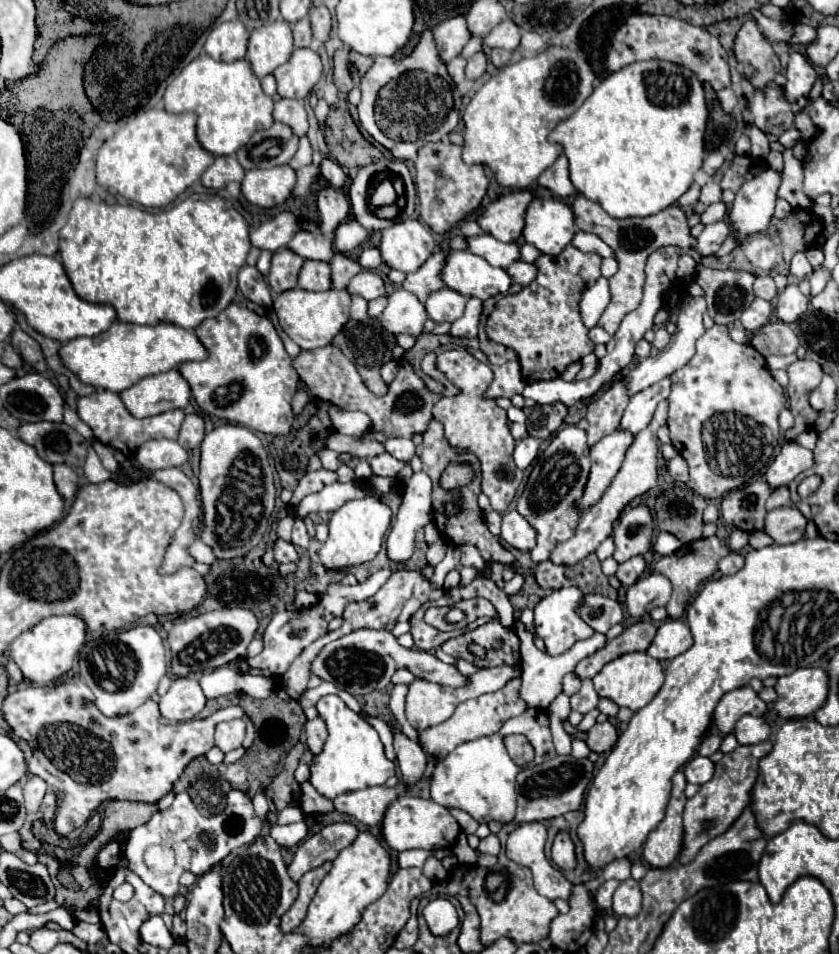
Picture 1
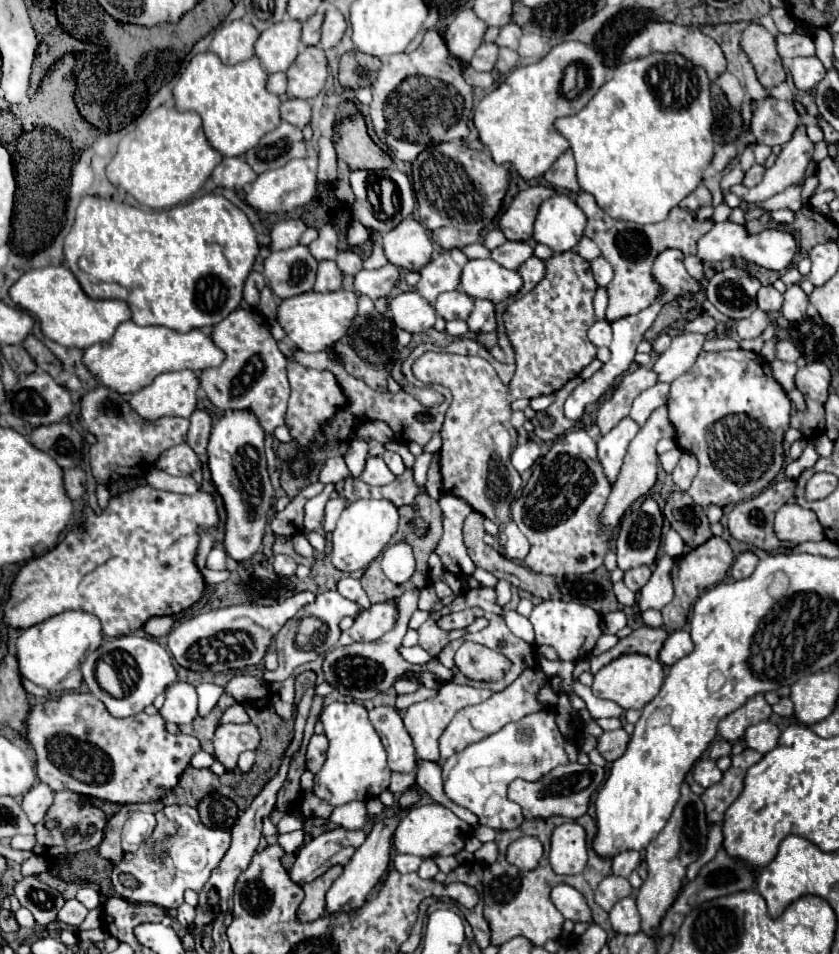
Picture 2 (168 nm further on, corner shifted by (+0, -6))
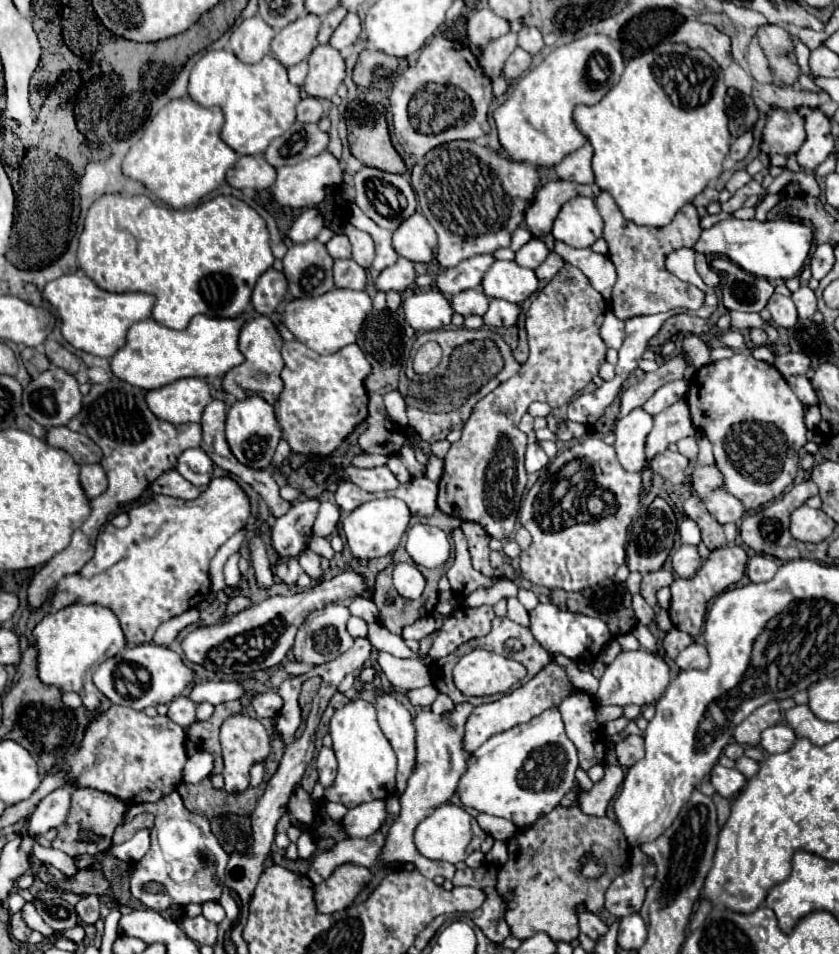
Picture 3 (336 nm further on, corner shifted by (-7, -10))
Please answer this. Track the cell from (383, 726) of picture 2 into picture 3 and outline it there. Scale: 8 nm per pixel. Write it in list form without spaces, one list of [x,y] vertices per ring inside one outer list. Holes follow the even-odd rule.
[[[391,694],[379,696],[375,708],[379,716],[379,726],[397,754],[397,760],[399,760],[397,790],[403,792],[409,776],[415,770],[415,758],[417,758],[413,724],[409,722],[411,718],[409,718],[407,708],[401,702],[397,702]]]

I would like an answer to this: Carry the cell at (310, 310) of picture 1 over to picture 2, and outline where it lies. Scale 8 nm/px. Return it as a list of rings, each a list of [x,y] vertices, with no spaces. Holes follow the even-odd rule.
[[[336,290],[326,294],[306,292],[306,294],[298,294],[298,296],[282,300],[282,304],[278,306],[278,322],[288,334],[288,338],[300,350],[322,352],[332,348],[338,342],[338,338],[346,334],[346,330],[350,328],[350,322],[356,316],[356,304],[358,304],[358,296],[346,290]]]

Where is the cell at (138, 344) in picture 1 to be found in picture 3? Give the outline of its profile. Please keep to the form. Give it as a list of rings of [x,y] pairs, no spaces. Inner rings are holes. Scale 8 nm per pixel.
[[[195,316],[185,330],[171,330],[167,326],[157,324],[147,318],[135,322],[127,332],[127,342],[121,350],[117,350],[109,364],[115,378],[127,382],[141,390],[157,390],[179,378],[205,378],[205,376],[223,376],[231,368],[239,366],[245,358],[237,348],[239,330],[243,326],[243,318],[209,318]]]

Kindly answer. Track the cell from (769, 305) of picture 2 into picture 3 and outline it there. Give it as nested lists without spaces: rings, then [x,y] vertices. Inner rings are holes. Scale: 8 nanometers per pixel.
[[[773,294],[769,298],[769,302],[767,302],[767,310],[771,312],[773,322],[777,326],[791,328],[797,322],[797,310],[795,310],[795,304],[793,304],[793,300],[789,296]]]

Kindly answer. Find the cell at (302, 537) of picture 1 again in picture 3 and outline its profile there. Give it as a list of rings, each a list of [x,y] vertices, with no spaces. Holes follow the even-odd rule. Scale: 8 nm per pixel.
[[[305,548],[305,550],[299,554],[299,562],[301,562],[303,570],[305,570],[313,580],[319,580],[319,578],[323,576],[323,572],[321,572],[321,568],[319,568],[319,556],[317,556],[313,550]]]

